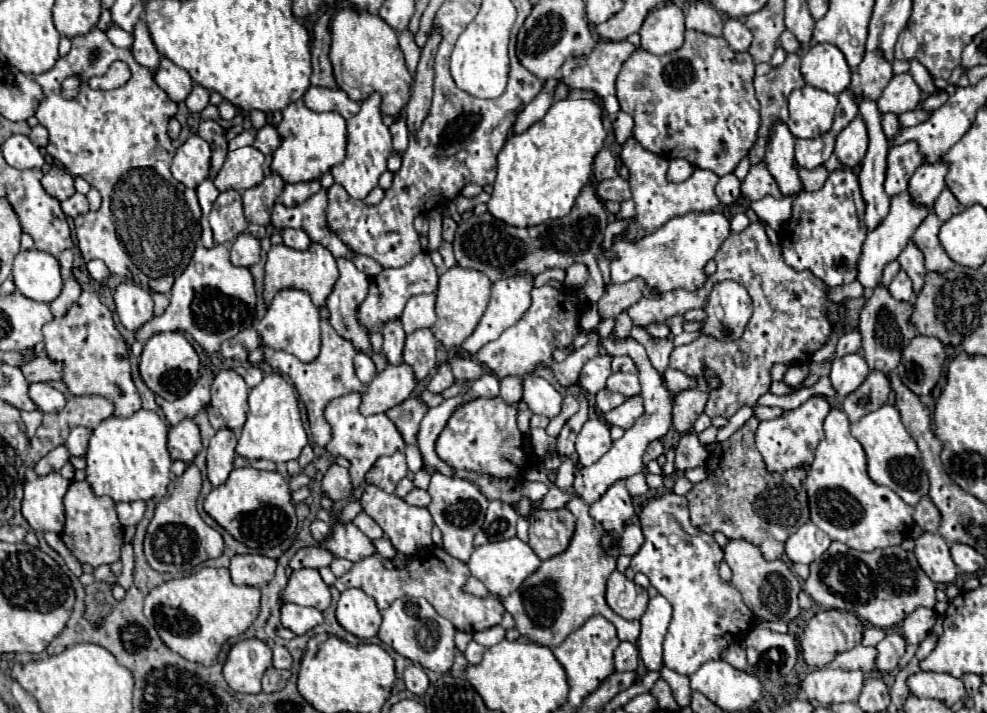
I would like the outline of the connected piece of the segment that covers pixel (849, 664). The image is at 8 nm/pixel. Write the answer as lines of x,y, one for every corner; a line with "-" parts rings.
855,646
851,650
839,652
833,662
829,664
829,668
841,668
841,670
853,670
853,668
861,668
863,672
875,670
873,668
873,660
875,660
875,648
871,646

